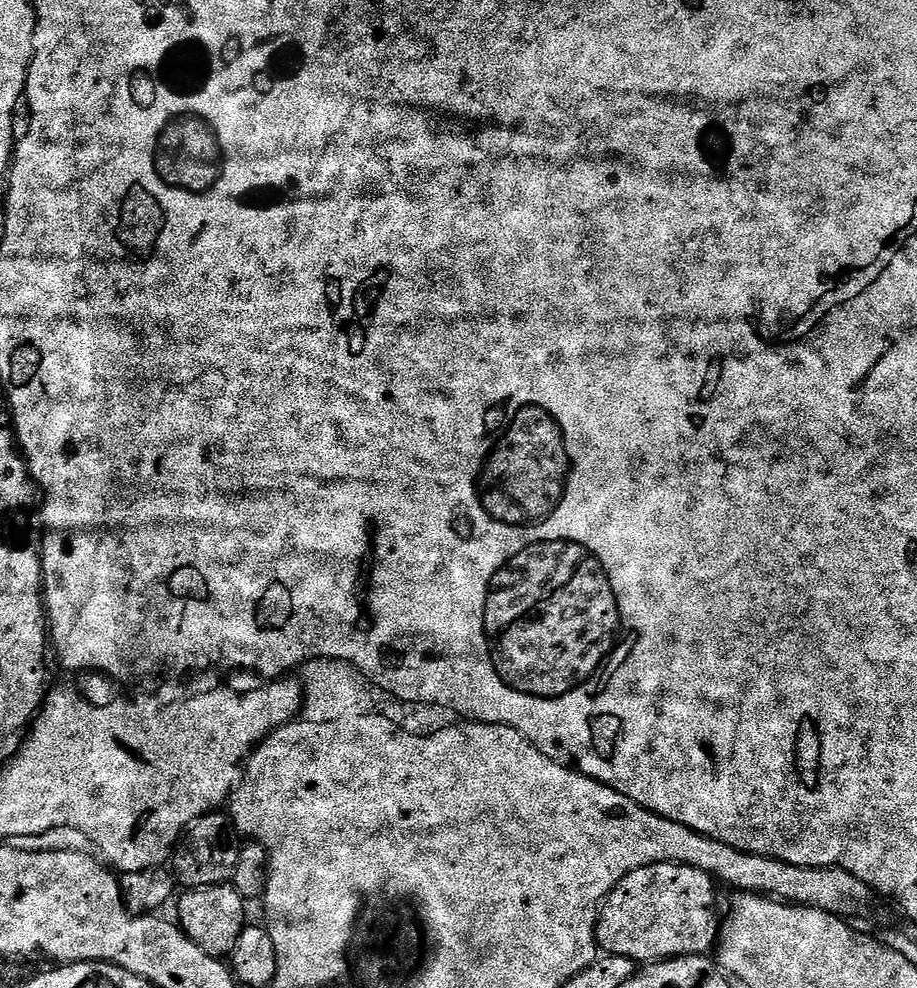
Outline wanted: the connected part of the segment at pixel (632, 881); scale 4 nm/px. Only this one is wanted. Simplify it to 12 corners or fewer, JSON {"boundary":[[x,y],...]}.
{"boundary":[[675,862],[628,872],[599,951],[637,962],[717,947],[717,881]]}

